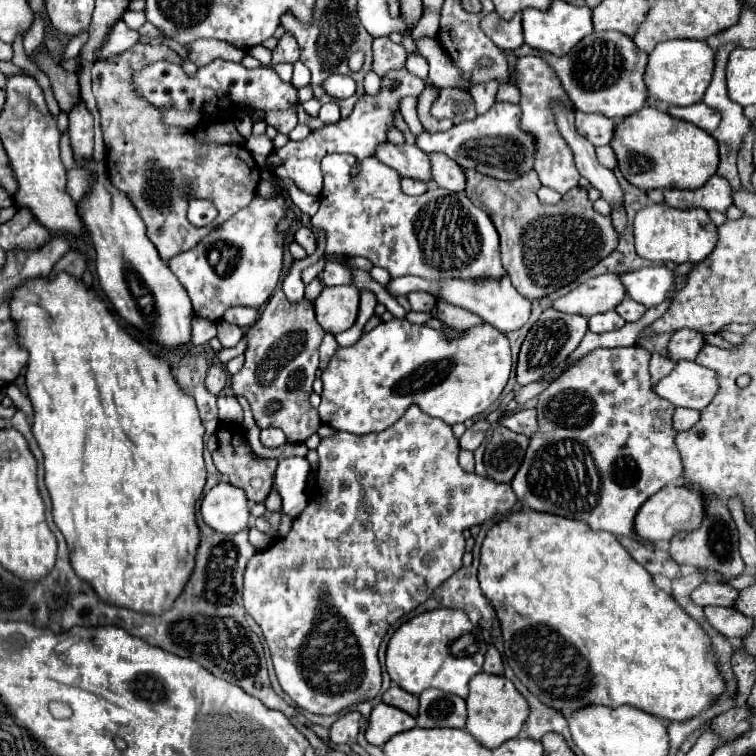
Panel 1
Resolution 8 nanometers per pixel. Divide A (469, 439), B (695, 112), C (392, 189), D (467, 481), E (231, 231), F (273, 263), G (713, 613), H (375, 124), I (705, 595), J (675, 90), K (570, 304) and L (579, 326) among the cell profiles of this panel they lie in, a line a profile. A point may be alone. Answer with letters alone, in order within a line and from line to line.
A
B
C
D
E F
G
H
I
J
K
L

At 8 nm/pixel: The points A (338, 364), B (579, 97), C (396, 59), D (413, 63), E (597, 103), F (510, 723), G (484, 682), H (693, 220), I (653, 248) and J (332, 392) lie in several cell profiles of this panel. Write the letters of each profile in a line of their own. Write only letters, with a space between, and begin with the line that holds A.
A J
B E
C
D
F G
H I

